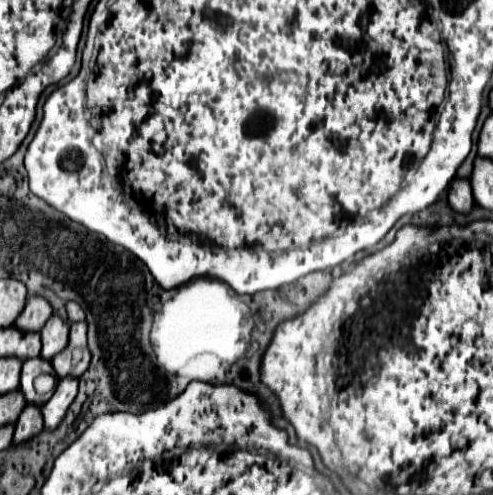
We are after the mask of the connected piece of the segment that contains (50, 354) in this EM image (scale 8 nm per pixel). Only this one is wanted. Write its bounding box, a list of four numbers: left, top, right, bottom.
[41,314,69,362]

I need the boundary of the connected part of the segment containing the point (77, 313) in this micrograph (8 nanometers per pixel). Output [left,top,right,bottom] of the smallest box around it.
[65,302,85,322]

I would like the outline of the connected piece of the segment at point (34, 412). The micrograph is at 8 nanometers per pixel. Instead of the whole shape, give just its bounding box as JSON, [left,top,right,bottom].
[13,406,43,446]

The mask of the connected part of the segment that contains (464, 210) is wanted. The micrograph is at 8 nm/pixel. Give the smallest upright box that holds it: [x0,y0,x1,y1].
[449,178,475,214]

